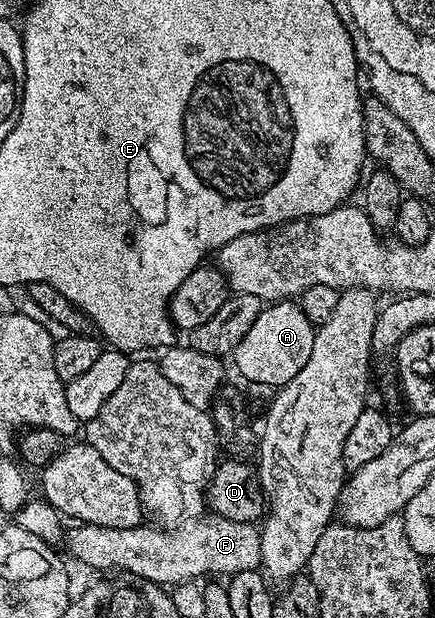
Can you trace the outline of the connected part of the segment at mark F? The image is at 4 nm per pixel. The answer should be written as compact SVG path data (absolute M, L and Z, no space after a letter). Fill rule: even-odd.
M207 514L208 516L200 516L197 520L188 520L181 526L177 532L163 532L160 528L147 528L147 526L141 526L138 528L107 528L106 526L94 526L93 524L77 523L76 528L69 527L66 532L66 549L80 564L85 564L88 568L112 568L114 566L118 568L125 568L128 572L133 572L136 576L141 576L141 581L158 584L161 586L175 586L177 584L187 584L195 581L196 576L204 576L207 572L225 572L225 577L231 578L238 572L250 572L261 567L260 563L260 534L261 529L257 527L255 523L247 524L246 522L231 521L230 518L218 516L215 514Z

